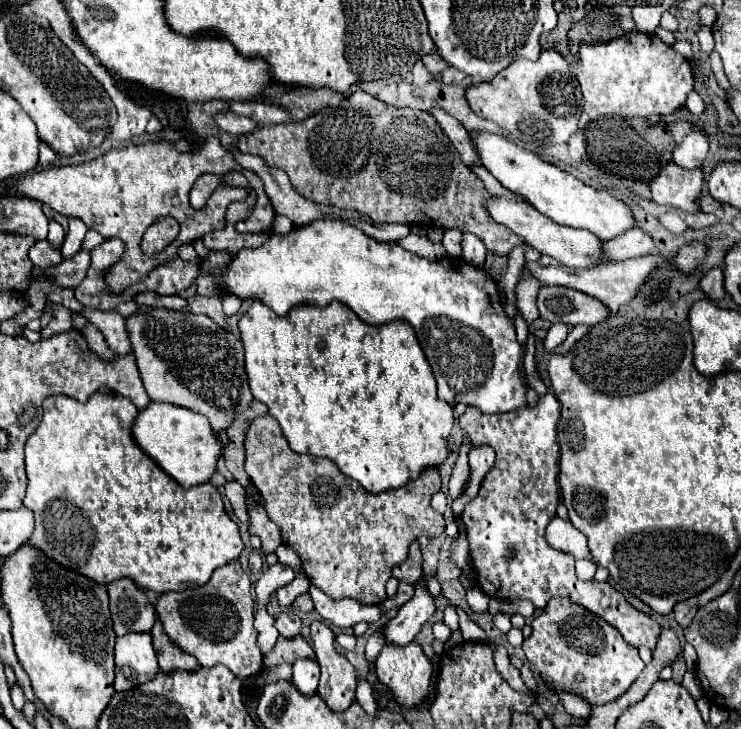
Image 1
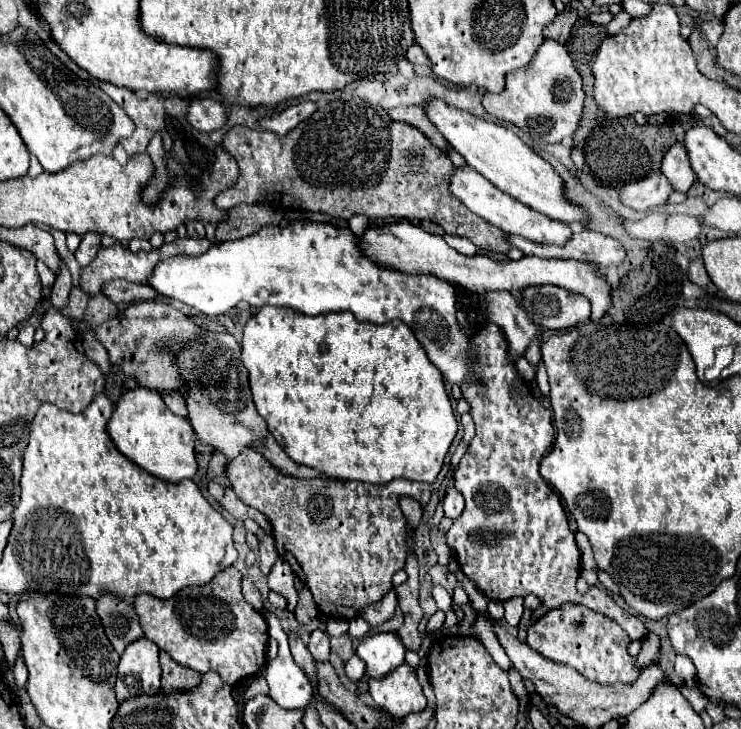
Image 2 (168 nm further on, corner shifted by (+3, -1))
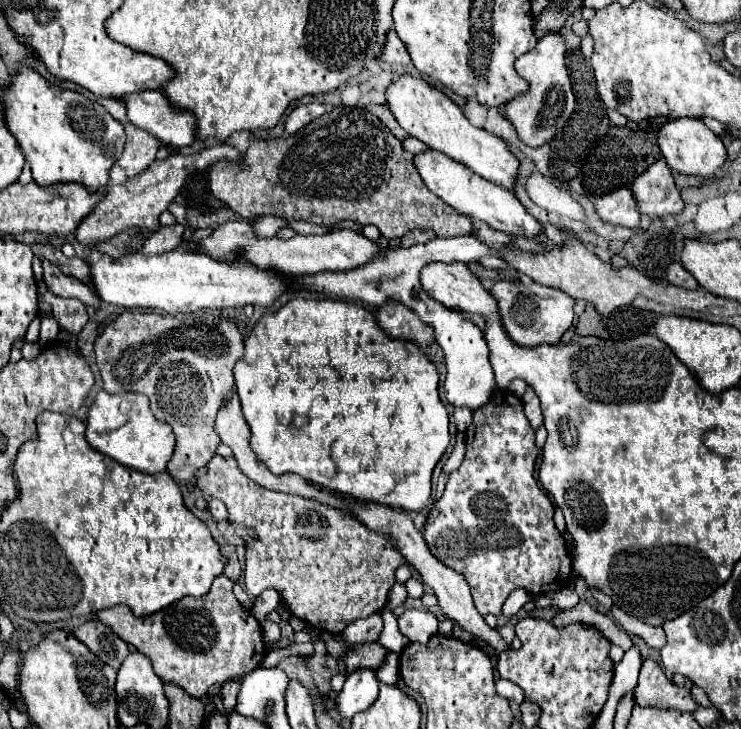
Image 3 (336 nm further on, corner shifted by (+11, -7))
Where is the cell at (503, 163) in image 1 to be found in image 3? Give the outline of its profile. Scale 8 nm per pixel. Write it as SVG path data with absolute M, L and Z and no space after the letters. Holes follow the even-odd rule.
M397 76L397 80L387 90L389 110L393 110L397 122L409 136L419 138L429 148L447 154L449 158L465 164L471 172L481 176L487 182L493 182L515 194L515 182L519 176L519 160L511 154L509 146L503 138L473 126L443 92L435 90L421 78L413 76Z

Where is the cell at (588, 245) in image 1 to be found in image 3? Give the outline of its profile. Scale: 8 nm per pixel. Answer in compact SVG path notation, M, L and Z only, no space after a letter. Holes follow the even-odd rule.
M427 150L427 152L415 156L415 164L417 164L417 170L419 170L421 178L425 180L427 188L435 196L439 196L445 204L449 204L453 210L457 210L459 214L481 220L489 228L511 234L511 236L537 238L545 232L541 222L525 210L525 206L515 198L515 194L505 192L503 188L497 188L497 184L489 184L487 180L481 180L479 176L473 176L473 172L469 172L469 168L465 168L463 164L457 164L455 160L449 160L449 156Z

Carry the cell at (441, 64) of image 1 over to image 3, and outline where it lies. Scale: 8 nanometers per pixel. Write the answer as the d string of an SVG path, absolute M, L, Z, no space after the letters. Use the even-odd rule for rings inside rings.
M391 30L389 36L387 36L385 48L383 48L383 52L381 52L381 60L387 62L387 64L403 64L403 66L411 64L409 54L407 54L401 38L399 38L393 30Z

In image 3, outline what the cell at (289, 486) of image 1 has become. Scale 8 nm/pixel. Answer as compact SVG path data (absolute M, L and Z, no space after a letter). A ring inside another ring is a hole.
M213 456L207 466L207 474L197 480L197 486L205 496L225 502L235 532L245 538L245 590L253 596L259 596L267 588L277 588L291 614L321 632L339 634L347 628L347 624L381 610L387 602L391 586L395 584L395 570L407 564L407 560L401 556L399 548L387 534L369 530L349 510L325 506L317 500L307 500L303 496L279 494L261 488L237 468L233 458ZM245 526L257 534L257 540L253 540L245 532Z

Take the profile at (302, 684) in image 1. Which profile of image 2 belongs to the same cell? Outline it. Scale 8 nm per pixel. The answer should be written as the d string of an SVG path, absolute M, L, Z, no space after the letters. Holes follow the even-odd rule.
M265 610L265 620L269 624L269 634L279 642L277 658L269 660L261 672L269 684L269 698L287 710L305 708L313 700L313 686L287 650L287 634L279 618L271 610Z

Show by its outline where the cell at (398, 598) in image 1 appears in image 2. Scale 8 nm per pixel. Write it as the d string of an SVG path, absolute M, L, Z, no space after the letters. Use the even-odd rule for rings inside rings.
M391 590L389 594L385 594L383 600L365 606L365 608L361 610L361 618L363 618L367 624L371 624L371 626L379 626L379 624L387 622L387 620L395 614L395 610L397 610L397 596L395 596L395 592Z

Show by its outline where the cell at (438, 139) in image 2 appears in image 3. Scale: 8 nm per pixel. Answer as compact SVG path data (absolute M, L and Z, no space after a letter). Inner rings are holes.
M371 104L371 106L367 106L367 110L373 112L373 114L393 132L395 138L399 138L399 140L407 140L407 138L409 138L409 134L397 124L397 120L393 118L393 112L391 112L387 106L373 106L373 104Z

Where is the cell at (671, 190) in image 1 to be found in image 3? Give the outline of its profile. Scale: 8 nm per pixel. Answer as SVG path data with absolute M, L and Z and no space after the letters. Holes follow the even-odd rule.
M623 186L615 192L595 198L595 208L601 220L627 226L627 228L639 226L639 208L637 208L637 200L633 198L633 192L629 186Z

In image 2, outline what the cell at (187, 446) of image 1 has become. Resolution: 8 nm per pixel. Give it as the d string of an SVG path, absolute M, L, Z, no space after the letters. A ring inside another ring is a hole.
M139 386L121 394L107 422L107 434L121 454L161 480L181 482L185 478L193 478L197 472L193 426L189 420L175 416L155 390Z

